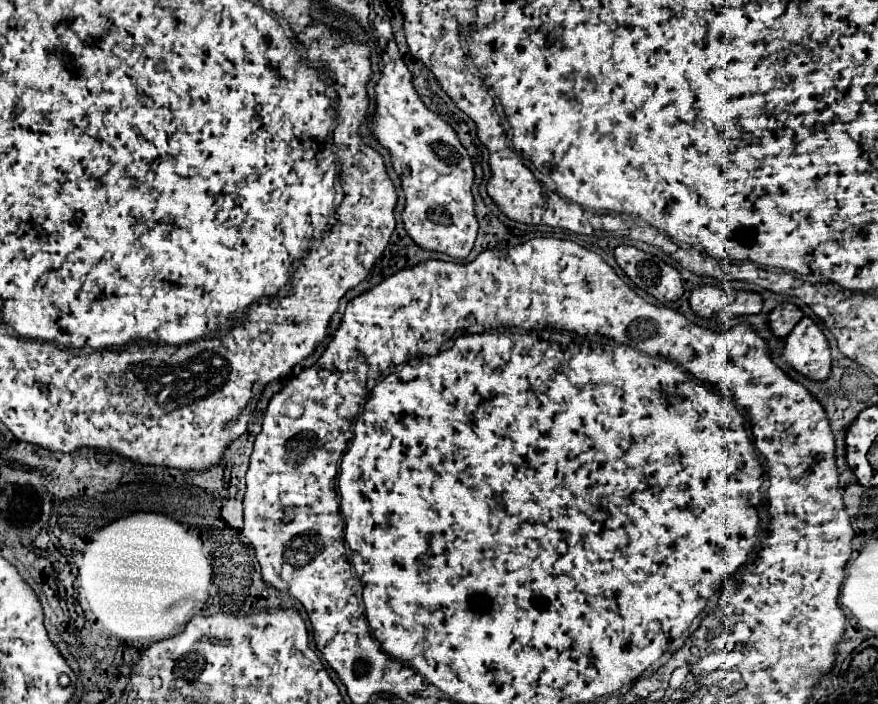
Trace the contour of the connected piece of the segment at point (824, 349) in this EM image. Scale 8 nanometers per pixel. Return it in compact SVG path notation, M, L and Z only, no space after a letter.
M809 316L801 318L785 342L783 360L797 372L823 380L831 372L831 350L823 330Z

